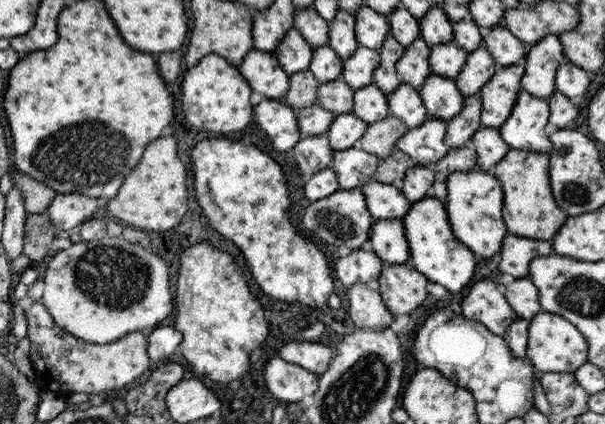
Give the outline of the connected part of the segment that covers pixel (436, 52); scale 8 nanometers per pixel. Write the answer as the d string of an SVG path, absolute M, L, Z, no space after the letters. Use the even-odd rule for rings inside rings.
M453 41L429 47L429 68L432 74L455 80L465 66L467 52L460 49Z

